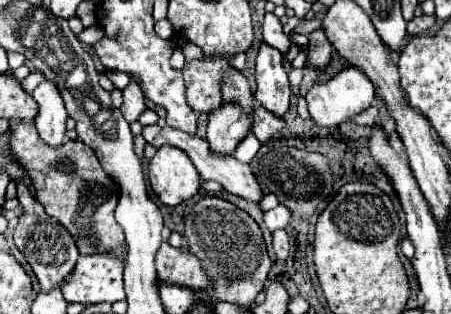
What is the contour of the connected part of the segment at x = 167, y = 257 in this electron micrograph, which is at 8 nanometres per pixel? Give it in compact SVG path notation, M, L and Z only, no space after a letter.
M168 242L156 252L156 270L162 282L170 282L170 286L188 286L196 290L204 290L210 286L210 280L200 264L200 260L182 248L172 248Z

